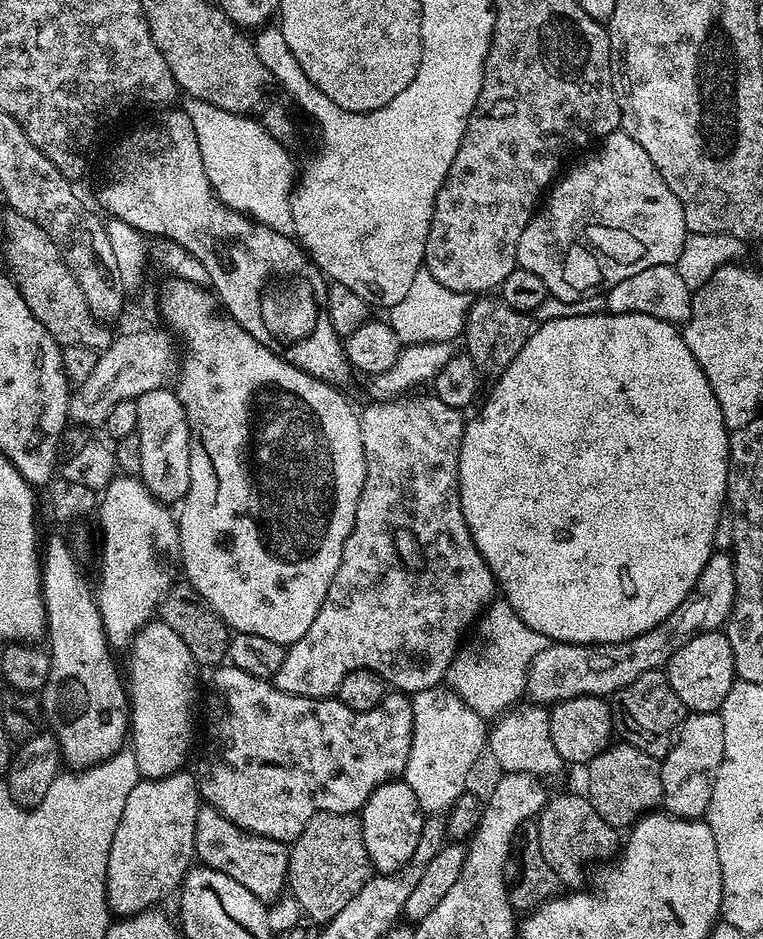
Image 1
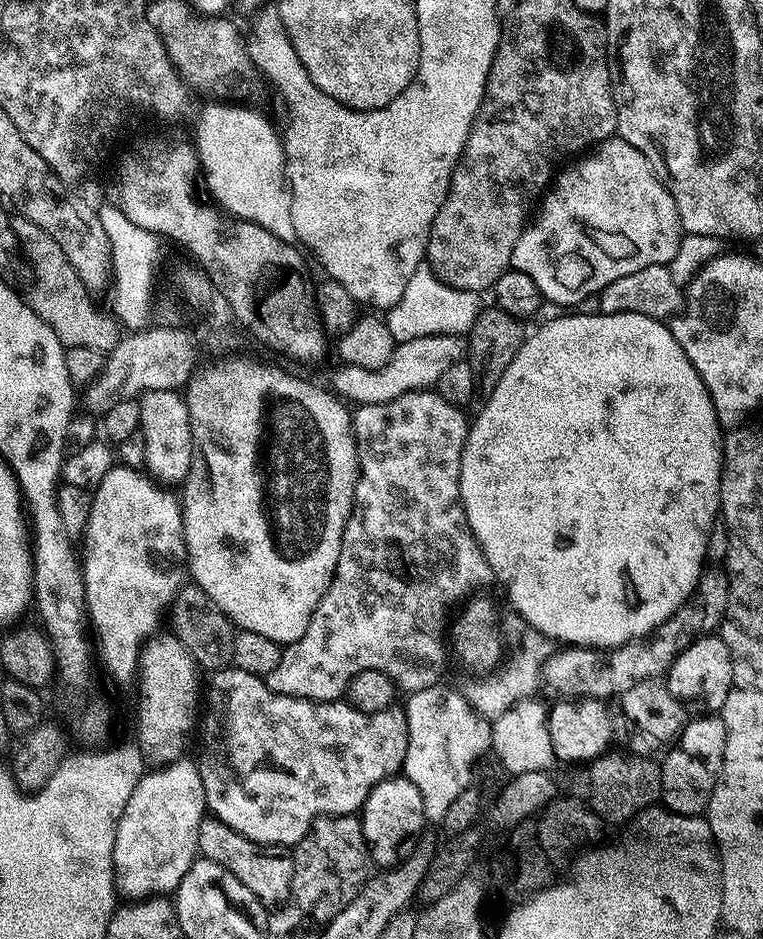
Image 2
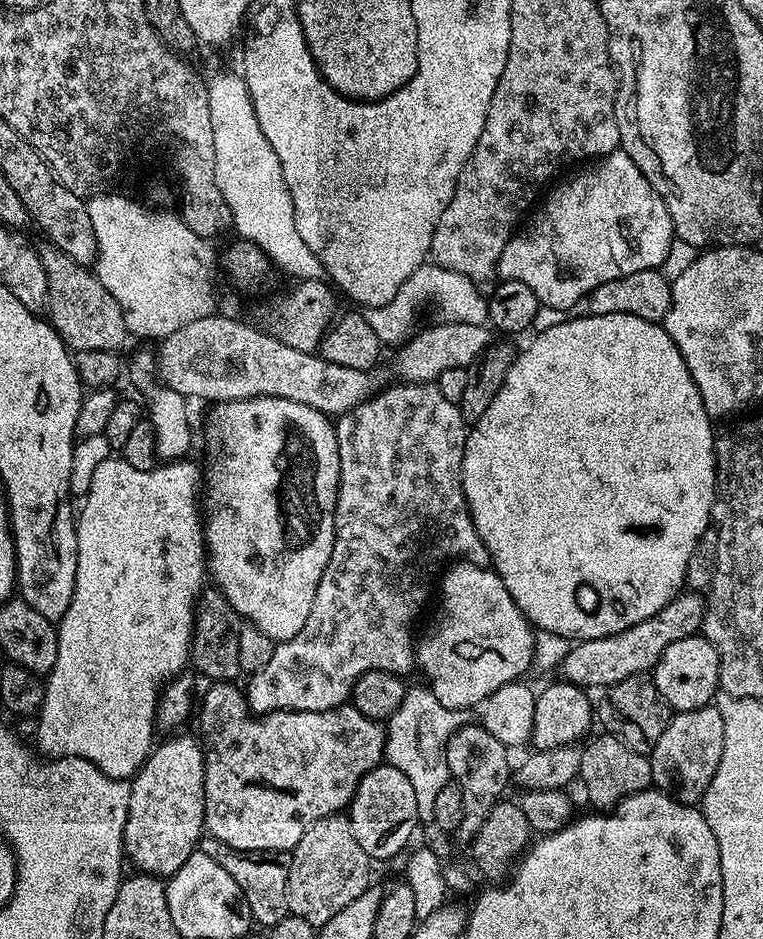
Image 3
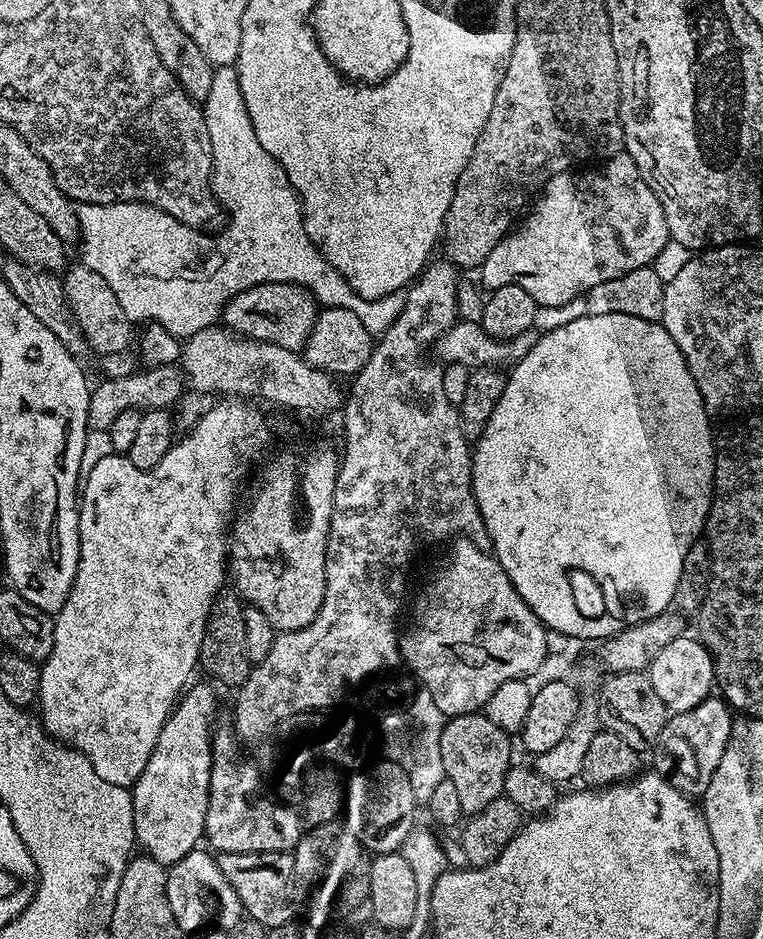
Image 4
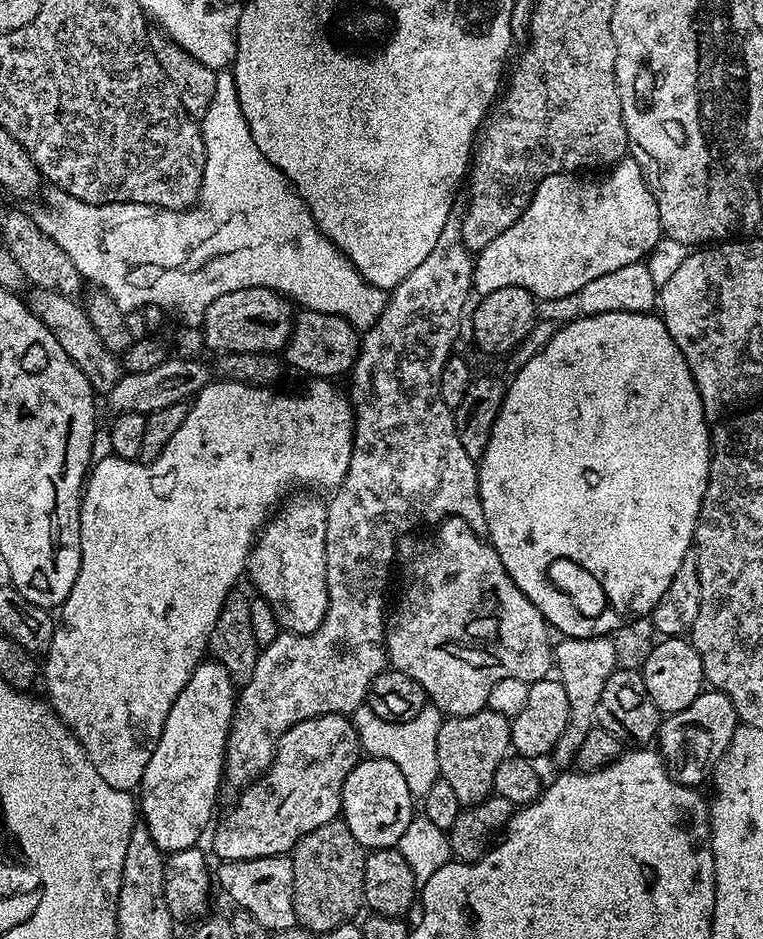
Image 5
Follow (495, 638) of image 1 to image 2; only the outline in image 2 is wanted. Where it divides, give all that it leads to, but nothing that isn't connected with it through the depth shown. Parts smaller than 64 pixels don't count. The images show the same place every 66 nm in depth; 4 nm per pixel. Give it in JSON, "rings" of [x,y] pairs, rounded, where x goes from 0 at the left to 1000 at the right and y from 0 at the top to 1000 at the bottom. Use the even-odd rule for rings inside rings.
{"rings":[[[672,659],[671,682],[676,685],[676,695],[654,714],[636,719],[611,734],[612,745],[626,758],[638,765],[658,760],[675,745],[689,745],[704,740],[702,732],[709,732],[713,710],[726,693],[726,684],[716,675],[700,671],[684,659]],[[662,710],[662,711],[661,711]],[[661,711],[661,712],[659,712]],[[657,715],[657,716],[655,716]]]}

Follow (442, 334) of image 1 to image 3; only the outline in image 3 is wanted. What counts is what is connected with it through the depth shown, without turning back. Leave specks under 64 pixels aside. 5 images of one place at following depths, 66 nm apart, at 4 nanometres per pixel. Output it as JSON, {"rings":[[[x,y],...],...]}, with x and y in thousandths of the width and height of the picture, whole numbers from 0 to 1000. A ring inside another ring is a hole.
{"rings":[[[557,279],[527,300],[522,313],[511,317],[506,326],[484,328],[477,332],[480,343],[485,343],[485,348],[490,350],[490,356],[495,356],[499,367],[523,367],[535,361],[541,353],[540,344],[545,341],[545,331],[550,324],[561,324],[567,319],[571,328],[578,332],[581,340],[586,343],[616,343],[617,345],[640,345],[640,315],[629,312],[630,304],[623,298],[611,296],[611,292],[591,290],[578,285],[570,279]]]}

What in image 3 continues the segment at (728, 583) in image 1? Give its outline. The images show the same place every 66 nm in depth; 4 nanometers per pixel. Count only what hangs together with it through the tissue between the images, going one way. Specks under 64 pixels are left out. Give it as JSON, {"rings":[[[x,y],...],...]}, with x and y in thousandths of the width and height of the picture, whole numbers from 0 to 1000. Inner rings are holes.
{"rings":[[[902,628],[840,665],[832,665],[794,679],[764,681],[751,685],[742,701],[731,709],[731,716],[739,719],[735,721],[743,727],[756,728],[767,735],[796,735],[827,720],[853,717],[868,701],[873,688],[878,688],[878,684],[889,684],[889,679],[911,677],[921,670],[924,642],[924,636],[919,632]]]}

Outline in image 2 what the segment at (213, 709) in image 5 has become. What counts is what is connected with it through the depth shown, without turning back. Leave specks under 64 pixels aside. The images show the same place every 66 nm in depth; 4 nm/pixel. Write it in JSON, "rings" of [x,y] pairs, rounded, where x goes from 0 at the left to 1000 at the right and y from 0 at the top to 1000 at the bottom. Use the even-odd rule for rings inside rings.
{"rings":[[[246,808],[227,809],[224,814],[190,821],[181,837],[176,837],[176,846],[170,846],[170,854],[165,854],[160,863],[149,892],[149,927],[159,955],[193,956],[229,951],[239,935],[244,935],[244,927],[249,927],[260,914],[260,880],[265,880],[270,871],[270,857],[258,810]]]}

